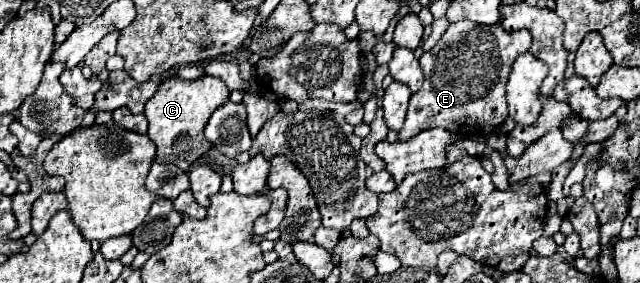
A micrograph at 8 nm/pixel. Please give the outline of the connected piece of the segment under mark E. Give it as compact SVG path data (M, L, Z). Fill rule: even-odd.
M469 21L451 23L437 45L419 59L425 83L411 95L399 141L407 141L419 131L433 127L443 127L455 135L487 137L507 117L507 75L515 57L525 53L531 41L531 33L525 29L511 33L501 29L501 25L477 25Z

